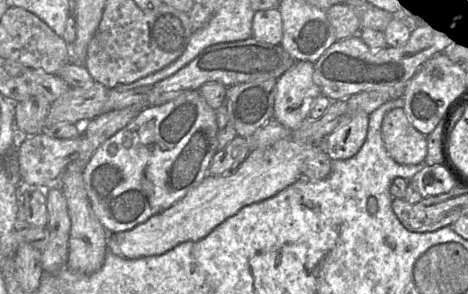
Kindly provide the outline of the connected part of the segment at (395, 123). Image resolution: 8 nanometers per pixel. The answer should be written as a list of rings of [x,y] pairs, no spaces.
[[[395,108],[386,113],[381,132],[388,154],[397,163],[416,165],[425,161],[427,137],[413,126],[404,108]]]

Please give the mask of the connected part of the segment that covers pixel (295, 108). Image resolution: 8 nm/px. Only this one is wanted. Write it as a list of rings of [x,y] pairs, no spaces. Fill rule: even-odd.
[[[296,61],[276,82],[273,118],[289,129],[297,128],[307,118],[315,99],[321,94],[319,86],[313,81],[314,63]]]

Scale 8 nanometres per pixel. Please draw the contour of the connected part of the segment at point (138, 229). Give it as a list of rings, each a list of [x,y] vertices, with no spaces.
[[[292,137],[283,138],[266,148],[254,149],[235,170],[220,176],[207,175],[198,186],[169,208],[151,216],[130,230],[109,233],[107,248],[113,254],[123,258],[138,259],[161,255],[183,242],[198,241],[241,208],[268,199],[301,179],[305,160],[317,149],[324,149],[323,142],[300,142]]]

